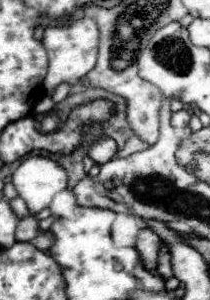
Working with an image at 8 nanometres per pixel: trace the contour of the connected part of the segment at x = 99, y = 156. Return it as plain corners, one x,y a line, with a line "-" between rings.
98,140
90,146
88,156
96,162
96,164
104,164
104,160
110,160
112,156
116,156
116,142
114,140

